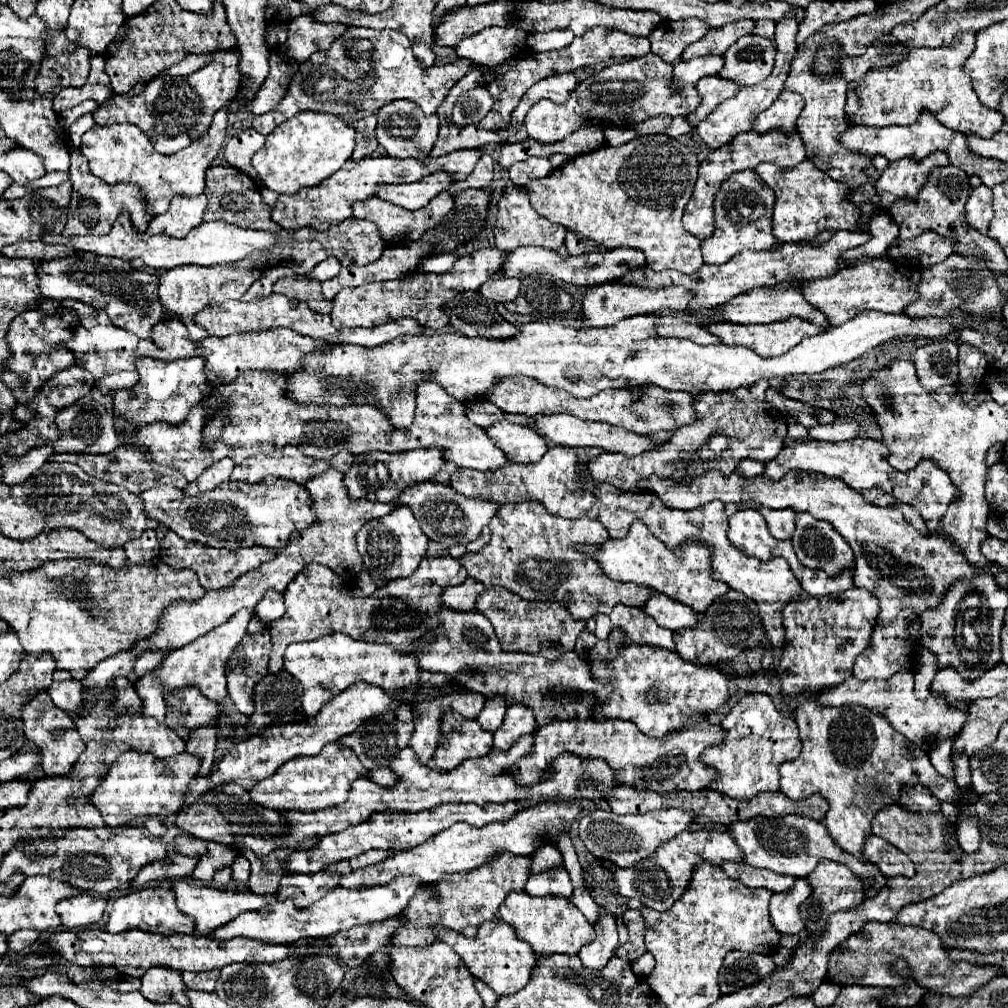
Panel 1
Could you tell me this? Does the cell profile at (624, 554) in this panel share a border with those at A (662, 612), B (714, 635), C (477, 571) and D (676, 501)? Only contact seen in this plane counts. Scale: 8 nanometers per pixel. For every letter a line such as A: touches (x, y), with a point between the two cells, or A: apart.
A: touches (677, 601)
B: touches (713, 602)
C: touches (603, 568)
D: apart

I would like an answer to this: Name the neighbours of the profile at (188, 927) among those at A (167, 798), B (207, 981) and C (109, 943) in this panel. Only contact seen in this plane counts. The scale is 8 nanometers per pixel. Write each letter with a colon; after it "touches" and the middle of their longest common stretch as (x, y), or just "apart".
A: apart
B: apart
C: touches (147, 931)

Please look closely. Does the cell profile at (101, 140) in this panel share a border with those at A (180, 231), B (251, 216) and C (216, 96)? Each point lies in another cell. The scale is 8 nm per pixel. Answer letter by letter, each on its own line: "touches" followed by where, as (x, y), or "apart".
A: touches (175, 196)
B: touches (204, 178)
C: touches (151, 141)

